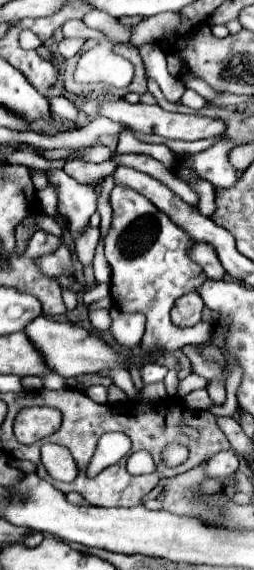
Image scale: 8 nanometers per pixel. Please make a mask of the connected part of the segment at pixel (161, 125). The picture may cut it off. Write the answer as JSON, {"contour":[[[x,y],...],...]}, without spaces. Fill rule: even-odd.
{"contour":[[[111,99],[111,101],[99,101],[97,105],[99,115],[107,117],[111,121],[117,121],[121,125],[127,125],[135,131],[141,133],[155,133],[167,139],[181,139],[181,141],[197,141],[197,139],[205,139],[205,137],[213,137],[223,133],[227,127],[221,119],[213,119],[213,117],[199,117],[199,115],[183,115],[183,113],[169,113],[165,109],[161,109],[159,105],[143,105],[143,103],[127,103],[125,99]]]}

